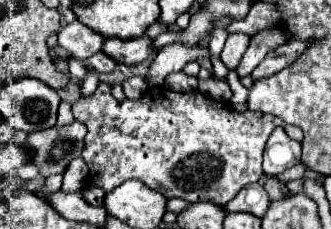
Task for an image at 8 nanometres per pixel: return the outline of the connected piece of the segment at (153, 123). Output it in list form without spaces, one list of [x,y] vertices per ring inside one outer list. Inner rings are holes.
[[[99,83],[99,87],[95,89],[91,97],[81,97],[79,101],[73,103],[71,109],[73,109],[73,117],[85,123],[87,127],[85,151],[81,153],[81,159],[89,167],[89,179],[93,185],[101,187],[105,193],[113,191],[117,185],[125,183],[127,179],[139,179],[149,189],[159,191],[167,199],[179,197],[189,203],[209,201],[209,203],[223,207],[245,185],[257,183],[263,179],[261,155],[275,127],[283,127],[291,139],[303,141],[303,131],[295,125],[287,125],[279,117],[273,117],[261,111],[235,113],[223,107],[221,101],[207,97],[201,91],[175,93],[175,91],[169,91],[167,87],[153,87],[135,101],[125,99],[119,103],[111,95],[111,85]]]

